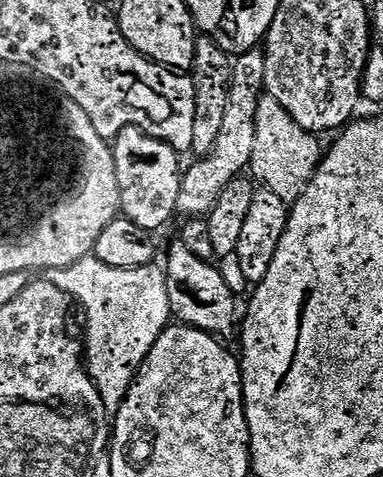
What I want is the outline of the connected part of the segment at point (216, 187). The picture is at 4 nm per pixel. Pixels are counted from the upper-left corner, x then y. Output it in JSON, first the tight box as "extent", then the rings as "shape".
{"extent":[176,91,254,217],"shape":[[[227,91],[224,117],[214,148],[206,156],[183,172],[180,180],[176,210],[186,217],[198,217],[212,210],[219,196],[229,183],[251,164],[254,145],[248,145],[248,125],[228,125],[228,109],[232,109],[232,93]]]}

